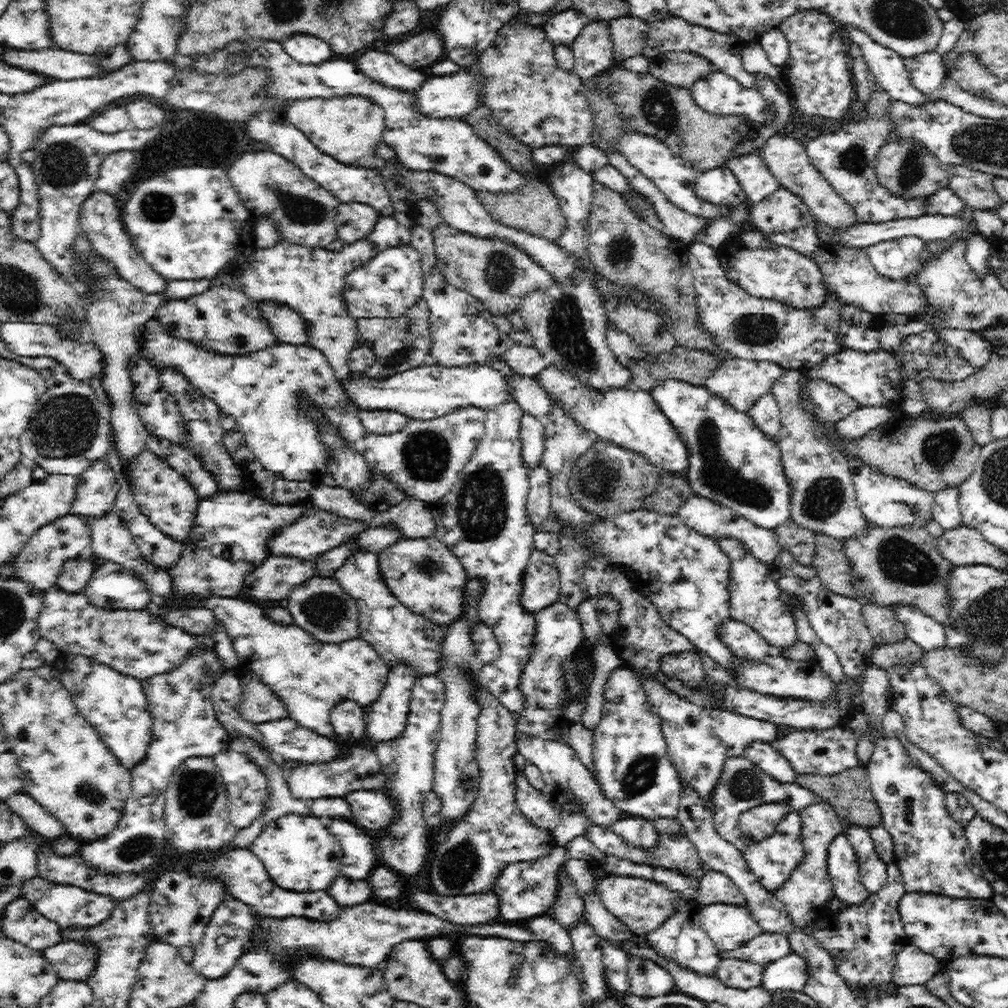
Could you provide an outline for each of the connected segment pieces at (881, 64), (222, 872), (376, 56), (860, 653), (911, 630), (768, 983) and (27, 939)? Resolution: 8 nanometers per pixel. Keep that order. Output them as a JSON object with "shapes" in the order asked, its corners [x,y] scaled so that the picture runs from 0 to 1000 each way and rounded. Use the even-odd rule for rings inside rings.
{"shapes":[[[[837,25],[837,30],[843,42],[853,47],[856,59],[867,72],[868,81],[888,100],[915,103],[917,100],[927,100],[904,82],[896,63],[897,57],[867,42],[857,30],[845,29],[841,25]]],[[[228,840],[217,846],[214,853],[188,853],[188,856],[176,856],[175,861],[200,871],[217,873],[232,892],[247,897],[252,905],[262,911],[285,911],[294,908],[303,909],[308,913],[331,913],[335,911],[335,907],[339,903],[323,884],[292,885],[284,883],[278,878],[272,878],[272,874],[268,872],[260,854],[247,841]]],[[[368,49],[353,58],[355,69],[377,84],[396,91],[414,91],[427,77],[424,70],[411,68],[383,51]]],[[[775,546],[762,561],[774,585],[790,589],[798,596],[798,607],[805,622],[812,633],[830,649],[839,672],[856,668],[864,661],[864,646],[869,638],[857,617],[857,599],[853,595],[817,583],[811,565],[807,562],[794,560],[782,547]]],[[[888,598],[886,604],[888,611],[898,621],[900,632],[917,643],[918,647],[938,642],[938,622],[930,614],[906,599]]],[[[786,943],[759,959],[755,978],[766,986],[772,982],[796,983],[802,974],[802,957]]],[[[18,891],[6,902],[4,926],[34,942],[61,936],[61,919],[42,909],[27,891]]]]}

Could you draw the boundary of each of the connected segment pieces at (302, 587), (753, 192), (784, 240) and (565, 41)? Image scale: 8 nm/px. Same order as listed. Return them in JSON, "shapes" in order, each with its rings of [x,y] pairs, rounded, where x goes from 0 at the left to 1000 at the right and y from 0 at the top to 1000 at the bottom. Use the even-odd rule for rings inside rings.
{"shapes":[[[[312,571],[292,582],[285,590],[284,603],[291,612],[291,619],[327,640],[357,633],[356,603],[353,596],[341,586],[331,572]]],[[[752,148],[743,151],[740,155],[726,157],[719,165],[729,173],[737,190],[740,191],[742,202],[751,202],[763,192],[776,187],[756,160]]],[[[809,217],[802,220],[800,224],[794,224],[790,228],[782,230],[768,230],[768,232],[758,232],[758,237],[772,244],[782,244],[788,248],[796,249],[807,257],[809,249],[812,248],[813,239],[807,227]]],[[[565,8],[560,12],[548,14],[538,29],[550,46],[565,46],[566,42],[569,42],[569,39],[585,22],[577,12]]]]}

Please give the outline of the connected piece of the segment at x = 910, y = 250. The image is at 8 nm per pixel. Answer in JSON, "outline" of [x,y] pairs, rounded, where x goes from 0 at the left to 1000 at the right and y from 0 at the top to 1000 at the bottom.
{"outline":[[[895,234],[860,244],[866,266],[879,276],[889,279],[904,274],[914,264],[913,252],[919,240],[908,234]]]}

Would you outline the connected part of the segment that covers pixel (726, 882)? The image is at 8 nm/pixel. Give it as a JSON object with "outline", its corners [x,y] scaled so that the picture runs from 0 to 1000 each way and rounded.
{"outline":[[[716,867],[693,868],[693,881],[689,892],[691,900],[704,899],[704,897],[724,897],[739,899],[740,890],[728,875]]]}

